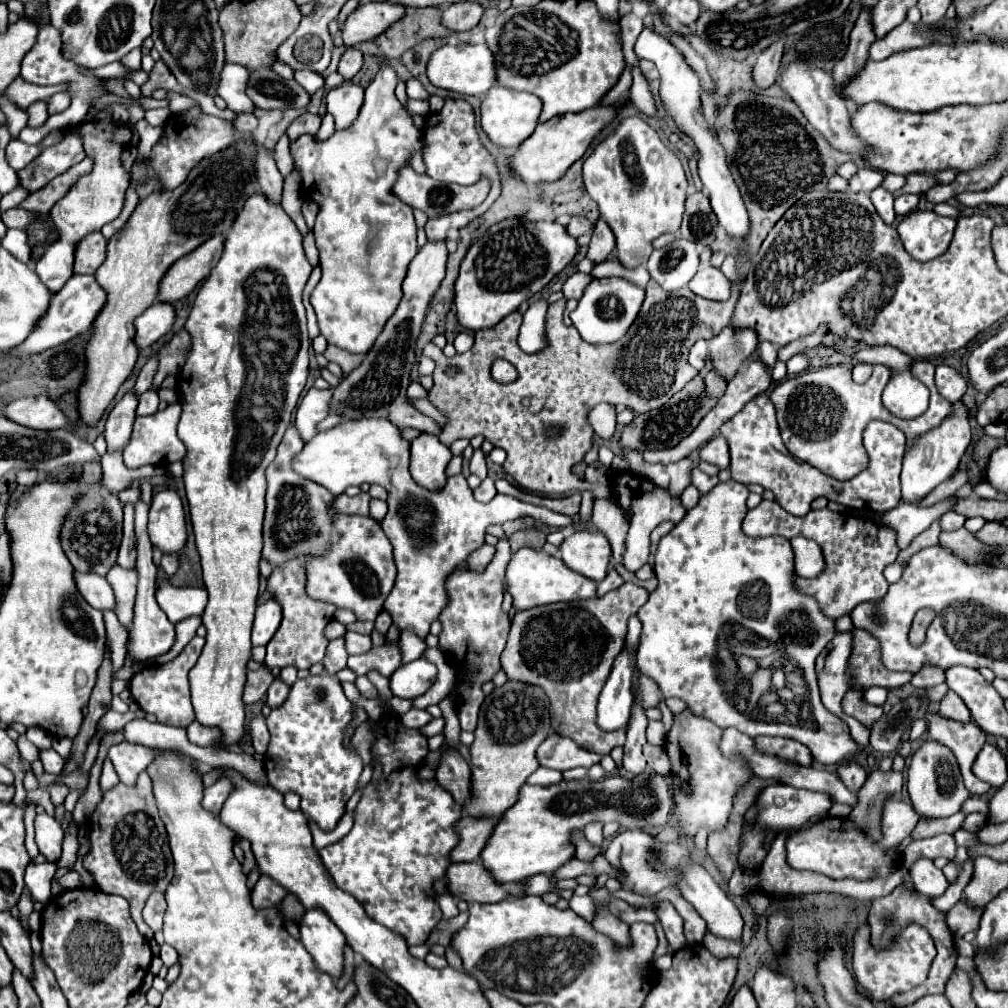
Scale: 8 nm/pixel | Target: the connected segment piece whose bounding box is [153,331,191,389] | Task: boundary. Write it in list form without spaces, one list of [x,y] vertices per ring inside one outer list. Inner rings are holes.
[[[179,331],[159,351],[159,367],[157,367],[157,373],[153,377],[153,387],[155,389],[161,387],[161,381],[167,375],[173,375],[183,367],[183,361],[187,359],[187,353],[189,353],[189,347],[191,347],[191,337],[187,335],[187,331]]]

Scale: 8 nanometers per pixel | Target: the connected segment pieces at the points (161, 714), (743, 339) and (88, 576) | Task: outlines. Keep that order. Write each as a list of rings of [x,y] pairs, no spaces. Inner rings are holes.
[[[195,637],[195,639],[193,639],[193,643],[189,643],[183,649],[183,655],[177,655],[175,659],[164,664],[148,664],[129,682],[129,690],[133,700],[139,703],[139,707],[145,713],[153,713],[157,717],[157,721],[163,725],[187,727],[189,723],[195,721],[195,713],[193,713],[193,705],[191,705],[191,697],[189,697],[187,673],[197,663],[201,649],[205,645],[203,637]],[[195,639],[197,639],[197,647],[195,647]]]
[[[727,325],[717,337],[709,341],[709,353],[713,357],[715,369],[725,375],[727,381],[735,377],[743,361],[757,349],[757,335],[751,329],[735,331]]]
[[[75,571],[75,581],[77,581],[77,587],[81,591],[81,595],[85,597],[85,601],[99,609],[99,611],[105,611],[105,609],[111,609],[115,611],[115,593],[113,593],[113,587],[107,583],[105,577],[101,575],[95,575],[95,573],[79,573]]]

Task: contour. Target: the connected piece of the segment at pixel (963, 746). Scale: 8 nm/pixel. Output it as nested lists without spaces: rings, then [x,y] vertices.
[[[927,713],[927,721],[929,721],[929,737],[937,743],[943,743],[957,757],[964,784],[969,792],[972,795],[987,793],[991,788],[989,783],[977,779],[971,771],[971,765],[977,753],[983,749],[987,741],[985,731],[979,729],[973,721],[959,723],[959,721],[951,721],[933,713]]]

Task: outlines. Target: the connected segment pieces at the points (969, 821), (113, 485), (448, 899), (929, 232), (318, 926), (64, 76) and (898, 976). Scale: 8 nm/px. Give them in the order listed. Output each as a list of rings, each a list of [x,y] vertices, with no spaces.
[[[969,813],[967,819],[965,819],[965,823],[963,823],[963,827],[969,829],[969,831],[977,831],[983,825],[985,825],[985,817],[981,813]]]
[[[107,453],[103,459],[101,459],[101,465],[103,465],[103,477],[101,477],[101,483],[103,487],[107,487],[107,491],[111,493],[119,493],[127,487],[131,487],[133,481],[137,479],[147,479],[147,477],[155,477],[155,475],[165,475],[165,469],[163,467],[157,467],[157,465],[145,465],[145,467],[139,467],[139,469],[127,469],[123,465],[123,459],[119,453]]]
[[[437,895],[437,903],[439,903],[441,911],[443,911],[443,919],[445,919],[445,921],[459,915],[457,903],[455,903],[455,899],[453,899],[451,895]]]
[[[913,211],[897,225],[897,233],[907,253],[917,261],[929,261],[943,255],[953,235],[953,219],[933,211]]]
[[[311,909],[301,919],[301,943],[313,955],[317,967],[339,979],[345,969],[345,935],[331,923],[331,919],[319,911]]]
[[[39,25],[39,37],[37,37],[37,43],[35,47],[25,55],[23,59],[23,65],[21,65],[21,77],[29,83],[35,83],[35,85],[59,85],[59,83],[69,83],[69,93],[73,93],[73,101],[70,106],[63,112],[50,116],[45,122],[45,125],[39,128],[30,128],[26,126],[19,133],[18,139],[26,144],[35,145],[43,140],[49,132],[55,129],[62,129],[67,127],[75,127],[79,125],[89,107],[91,107],[91,99],[99,97],[99,95],[105,95],[105,91],[99,87],[99,79],[95,77],[85,77],[87,71],[79,69],[77,65],[73,65],[71,61],[67,61],[63,57],[63,45],[61,45],[61,37],[59,37],[59,31],[53,27],[53,25]]]
[[[863,925],[855,933],[855,939],[853,939],[855,979],[857,979],[859,987],[863,987],[871,999],[879,999],[879,1001],[891,997],[893,993],[909,991],[915,985],[919,985],[921,981],[925,981],[933,957],[935,957],[935,945],[933,945],[929,933],[923,931],[923,927],[919,927],[919,925],[907,927],[907,931],[901,933],[901,937],[897,939],[897,943],[891,949],[875,949],[869,943],[869,927],[867,925]]]

